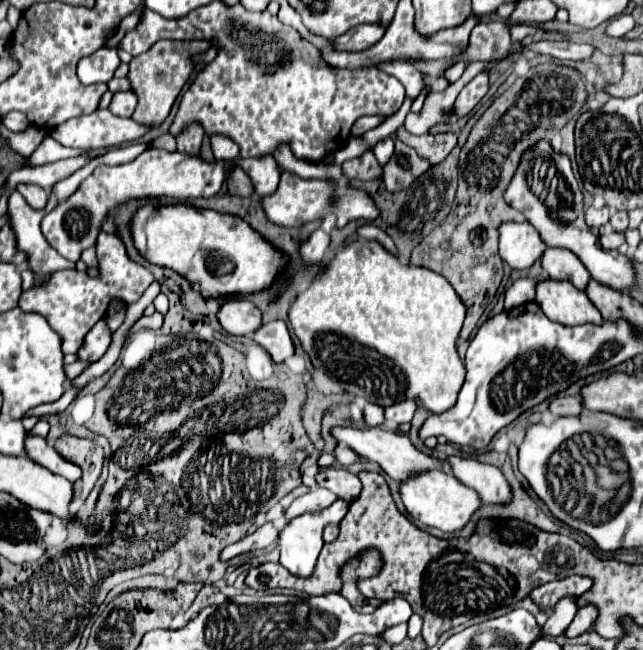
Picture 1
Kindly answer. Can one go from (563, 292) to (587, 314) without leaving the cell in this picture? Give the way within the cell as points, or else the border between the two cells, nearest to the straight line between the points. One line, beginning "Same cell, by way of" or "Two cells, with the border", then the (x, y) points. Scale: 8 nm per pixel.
Same cell, by way of (571, 308)

